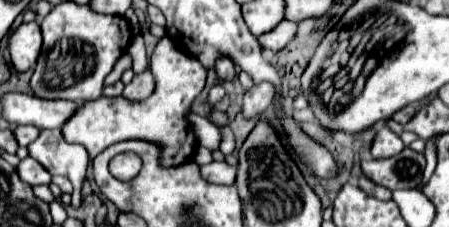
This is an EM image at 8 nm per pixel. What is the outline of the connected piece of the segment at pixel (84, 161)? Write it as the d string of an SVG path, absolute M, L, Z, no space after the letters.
M41 130L39 138L29 144L29 156L45 166L53 176L65 176L71 180L73 193L71 205L81 205L81 188L87 178L89 154L81 144L69 144L59 130Z

